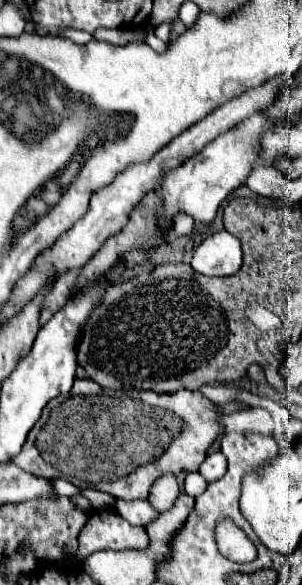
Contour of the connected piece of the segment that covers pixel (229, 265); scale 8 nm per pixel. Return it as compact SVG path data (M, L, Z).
M222 230L206 238L194 252L192 268L204 276L232 276L242 266L240 240Z

